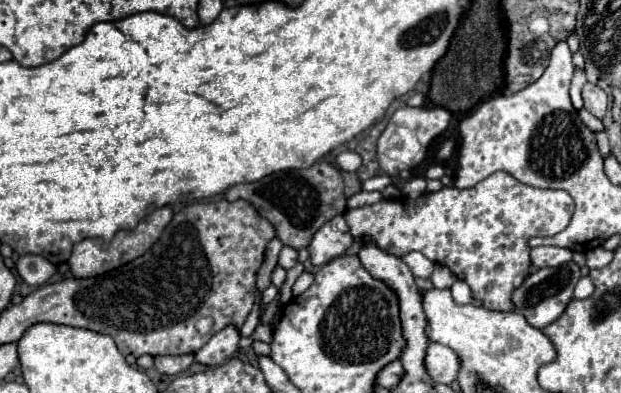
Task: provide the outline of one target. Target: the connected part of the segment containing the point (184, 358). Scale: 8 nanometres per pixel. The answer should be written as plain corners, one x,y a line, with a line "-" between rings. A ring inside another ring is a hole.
179,355
175,359
159,359
155,357
155,369
159,373
165,373
165,375
179,375
183,371
187,371
193,363
193,355

